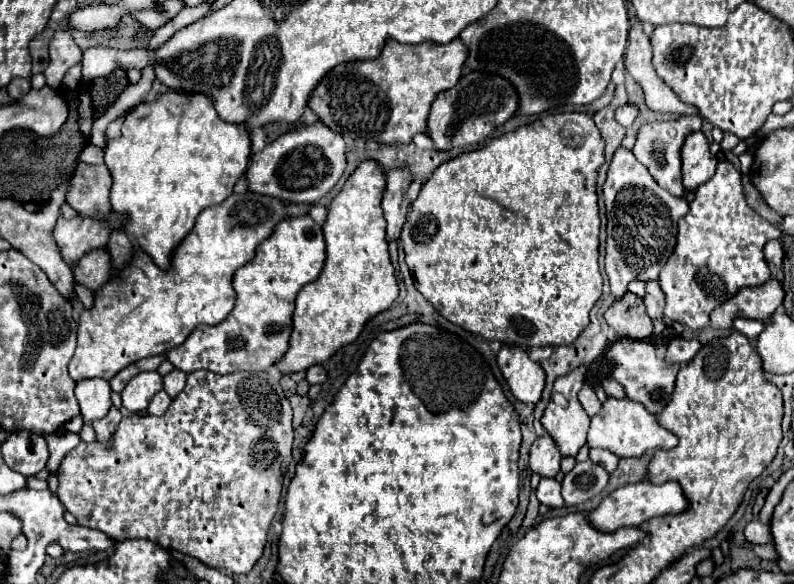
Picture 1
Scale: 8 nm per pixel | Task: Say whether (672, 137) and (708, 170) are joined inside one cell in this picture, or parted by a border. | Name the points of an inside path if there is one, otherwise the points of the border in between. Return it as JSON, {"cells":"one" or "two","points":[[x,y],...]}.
{"cells":"two","points":[[686,191],[683,186],[683,171],[680,151],[683,142],[685,141],[685,138],[689,134],[691,134],[691,132],[701,131]]}

